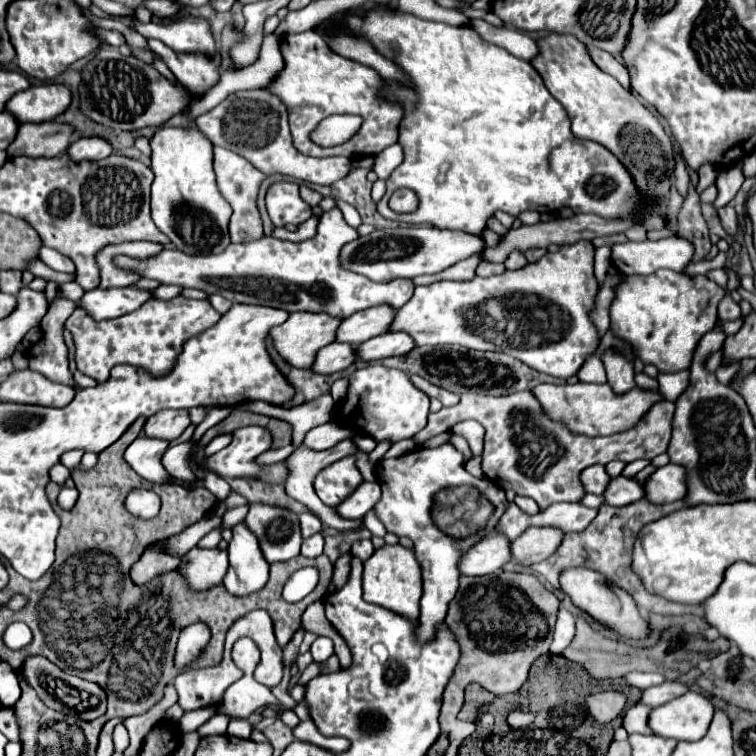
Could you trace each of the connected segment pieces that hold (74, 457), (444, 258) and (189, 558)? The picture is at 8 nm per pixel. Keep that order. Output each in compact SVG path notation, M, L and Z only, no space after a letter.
M71 450L68 453L64 453L62 457L60 457L60 463L64 465L64 467L68 467L68 469L74 469L78 463L80 463L80 459L82 459L82 450Z
M408 227L408 229L376 229L366 237L358 237L342 249L342 265L354 273L366 275L372 281L390 281L394 277L414 279L416 275L434 275L462 259L482 253L486 243L482 235L434 229L434 227Z
M190 549L178 567L192 589L210 589L222 583L228 569L228 553L222 549Z

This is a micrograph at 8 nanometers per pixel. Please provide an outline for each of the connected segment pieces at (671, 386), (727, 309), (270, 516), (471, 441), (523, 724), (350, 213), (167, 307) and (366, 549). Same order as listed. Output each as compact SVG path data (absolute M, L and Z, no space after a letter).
M678 371L678 373L660 373L658 377L660 391L666 399L676 401L676 397L682 393L682 389L688 387L688 371Z
M726 296L718 305L717 316L722 321L732 321L742 317L740 306L731 296Z
M250 503L250 511L256 511L254 521L250 519L250 529L258 535L268 563L288 561L300 555L302 535L294 511L268 503Z
M462 421L462 423L454 425L450 429L450 433L462 435L468 441L468 445L470 445L472 455L482 455L482 447L484 447L484 427L478 421Z
M516 709L516 711L512 711L512 713L508 715L508 725L510 725L512 729L528 729L528 725L530 725L534 719L534 713Z
M336 200L338 208L342 211L344 219L348 225L352 225L353 228L357 228L358 225L362 225L362 219L360 219L360 213L356 209L347 203L343 203L341 200Z
M180 295L170 301L152 299L128 315L108 321L96 321L82 307L76 307L76 311L66 321L66 329L74 339L74 359L78 371L96 379L96 383L104 383L110 375L110 369L120 363L144 367L156 377L168 373L176 363L184 341L214 327L220 317L222 315L210 305L210 301L198 301Z
M362 539L362 541L356 541L352 545L352 555L354 557L360 557L362 561L366 561L372 553L374 553L374 545L372 545L370 539Z

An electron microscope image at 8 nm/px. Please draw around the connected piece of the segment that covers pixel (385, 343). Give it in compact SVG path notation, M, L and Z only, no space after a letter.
M384 333L378 337L372 337L370 341L362 343L358 347L358 357L362 361L378 361L394 355L406 355L414 345L414 339L408 333Z

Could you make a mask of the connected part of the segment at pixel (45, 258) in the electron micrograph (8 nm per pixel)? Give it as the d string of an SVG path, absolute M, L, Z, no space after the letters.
M42 246L38 257L55 271L74 273L76 270L74 263L68 257L58 253L58 251L54 249Z

